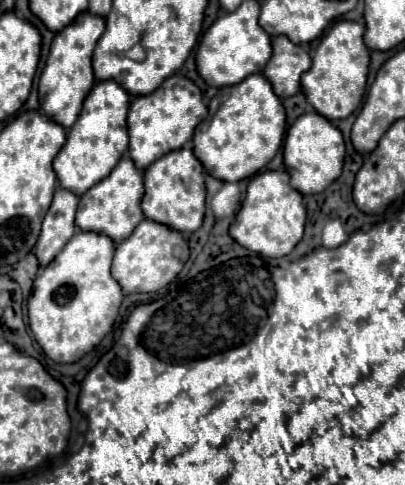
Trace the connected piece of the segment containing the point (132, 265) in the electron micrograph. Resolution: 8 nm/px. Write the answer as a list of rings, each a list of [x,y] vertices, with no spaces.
[[[143,219],[135,227],[135,231],[115,247],[111,275],[119,281],[119,285],[123,287],[127,295],[129,293],[151,293],[151,291],[159,291],[161,287],[169,285],[179,275],[187,259],[189,259],[189,245],[183,233],[163,223]]]

